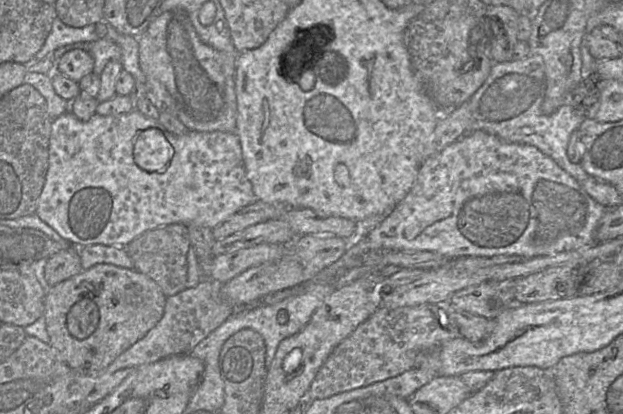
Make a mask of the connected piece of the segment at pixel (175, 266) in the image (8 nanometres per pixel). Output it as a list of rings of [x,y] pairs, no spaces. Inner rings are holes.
[[[174,223],[149,230],[130,242],[125,248],[133,262],[134,269],[155,281],[167,297],[186,289],[187,255],[190,249],[186,225]]]

